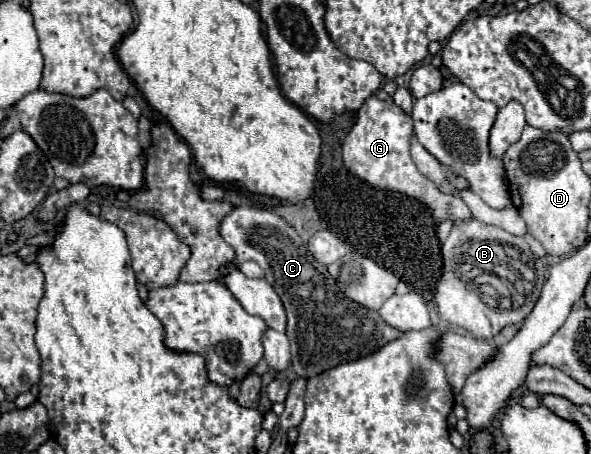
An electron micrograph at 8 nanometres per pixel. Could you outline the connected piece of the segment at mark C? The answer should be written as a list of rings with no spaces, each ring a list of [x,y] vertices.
[[[238,206],[220,224],[222,238],[236,250],[236,260],[256,262],[272,284],[288,314],[286,336],[290,338],[292,368],[302,378],[312,378],[342,362],[374,354],[402,332],[388,326],[376,310],[368,310],[350,300],[304,246],[298,232],[268,208]]]

